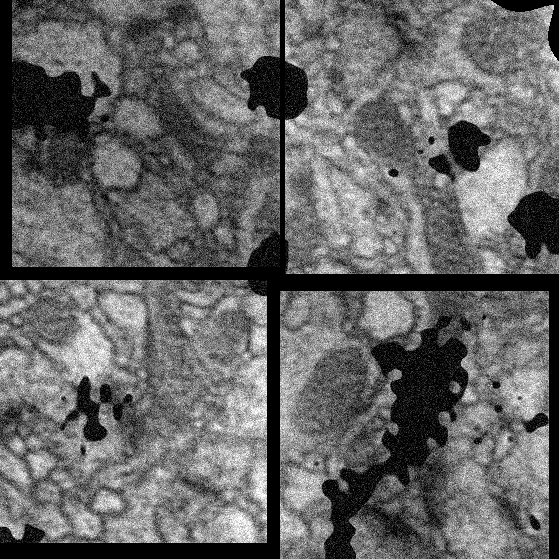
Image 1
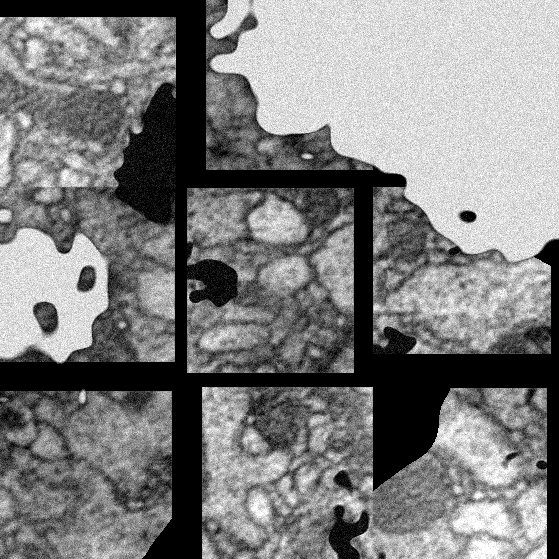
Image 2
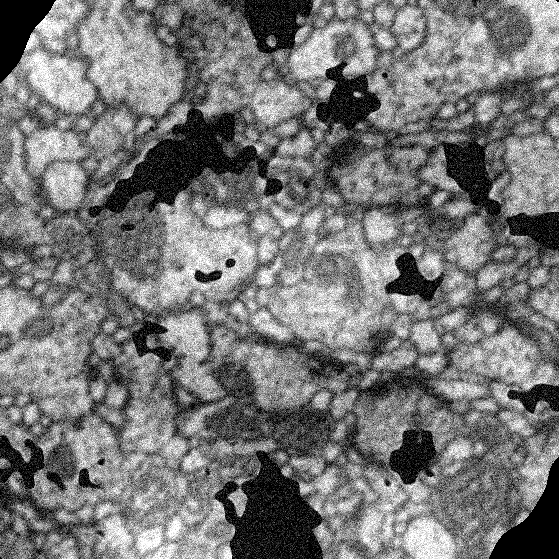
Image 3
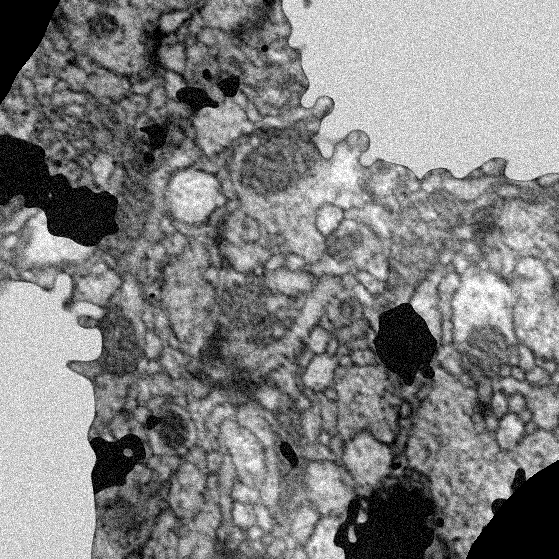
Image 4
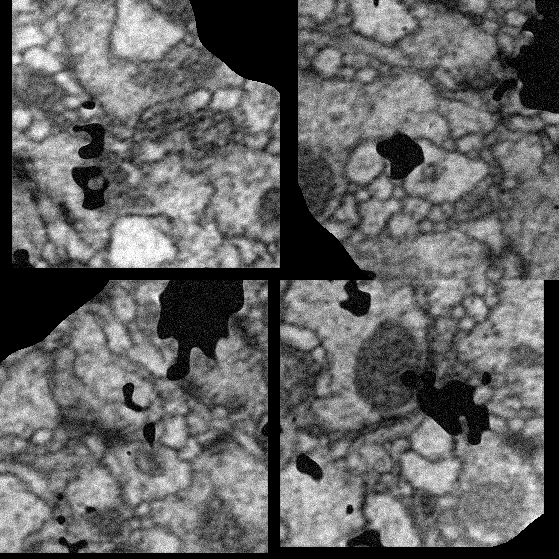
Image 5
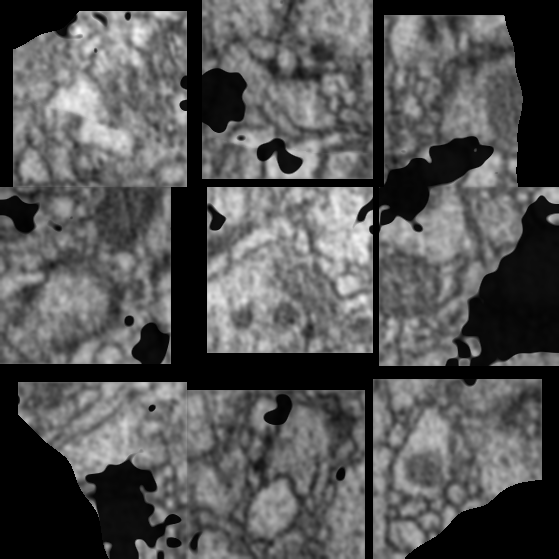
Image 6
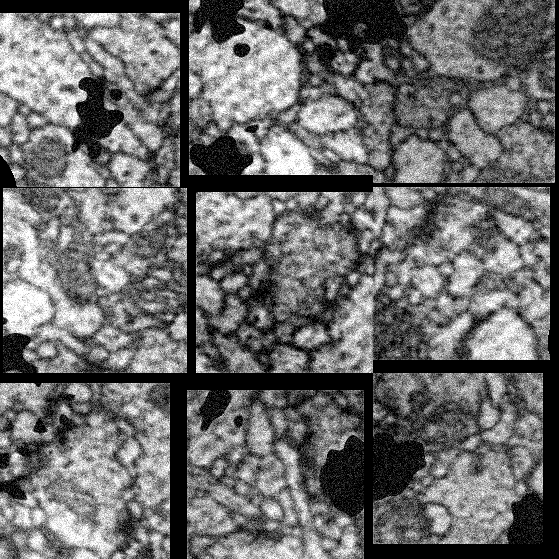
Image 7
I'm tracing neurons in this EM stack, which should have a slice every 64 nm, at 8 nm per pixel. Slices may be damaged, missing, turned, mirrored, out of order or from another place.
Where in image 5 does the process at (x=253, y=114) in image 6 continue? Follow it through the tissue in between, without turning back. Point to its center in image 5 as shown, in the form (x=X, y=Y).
(x=164, y=222)

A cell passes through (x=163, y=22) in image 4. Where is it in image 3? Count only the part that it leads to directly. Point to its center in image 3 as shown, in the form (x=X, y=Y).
(x=30, y=414)

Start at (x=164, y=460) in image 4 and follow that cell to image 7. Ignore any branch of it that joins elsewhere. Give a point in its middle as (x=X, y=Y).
(x=261, y=438)

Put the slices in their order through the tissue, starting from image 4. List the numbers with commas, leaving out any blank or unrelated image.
4, 1, 2, 7, 6, 3, 5

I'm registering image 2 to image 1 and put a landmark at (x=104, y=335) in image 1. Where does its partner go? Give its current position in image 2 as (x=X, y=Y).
(x=158, y=317)

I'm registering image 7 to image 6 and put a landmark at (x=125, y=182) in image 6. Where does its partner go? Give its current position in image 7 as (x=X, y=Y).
(x=452, y=334)

